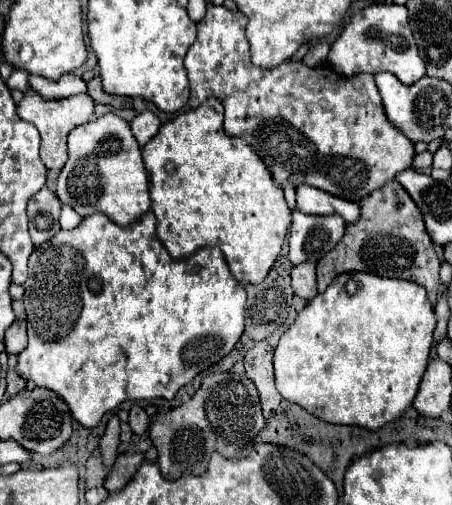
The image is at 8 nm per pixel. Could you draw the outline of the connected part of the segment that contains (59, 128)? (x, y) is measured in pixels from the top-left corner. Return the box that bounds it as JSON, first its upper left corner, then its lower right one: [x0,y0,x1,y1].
[18,90,94,170]

